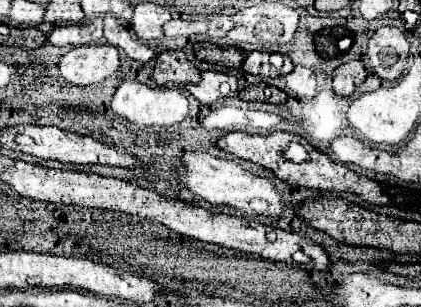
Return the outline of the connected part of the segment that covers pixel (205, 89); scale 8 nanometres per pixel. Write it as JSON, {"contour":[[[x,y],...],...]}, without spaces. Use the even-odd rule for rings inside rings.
{"contour":[[[202,72],[202,80],[198,84],[186,84],[186,90],[200,102],[212,104],[236,90],[236,78],[224,72]]]}

